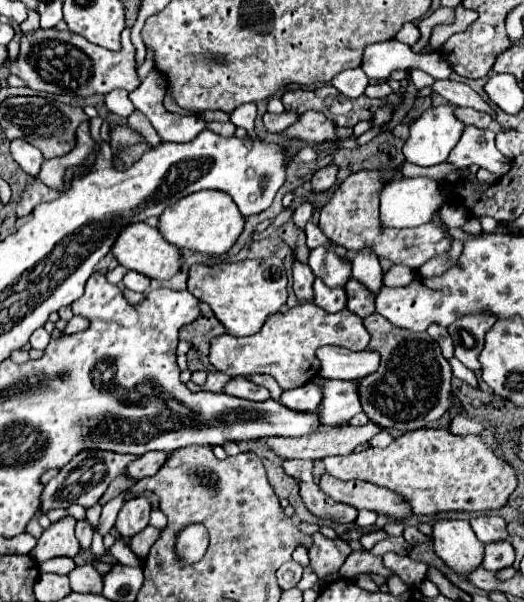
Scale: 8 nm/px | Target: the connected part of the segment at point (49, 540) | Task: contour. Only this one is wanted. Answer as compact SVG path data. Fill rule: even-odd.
M72 516L52 524L44 534L40 536L38 544L30 552L31 557L40 564L56 556L68 556L74 558L80 552L80 544L74 536L76 520Z

